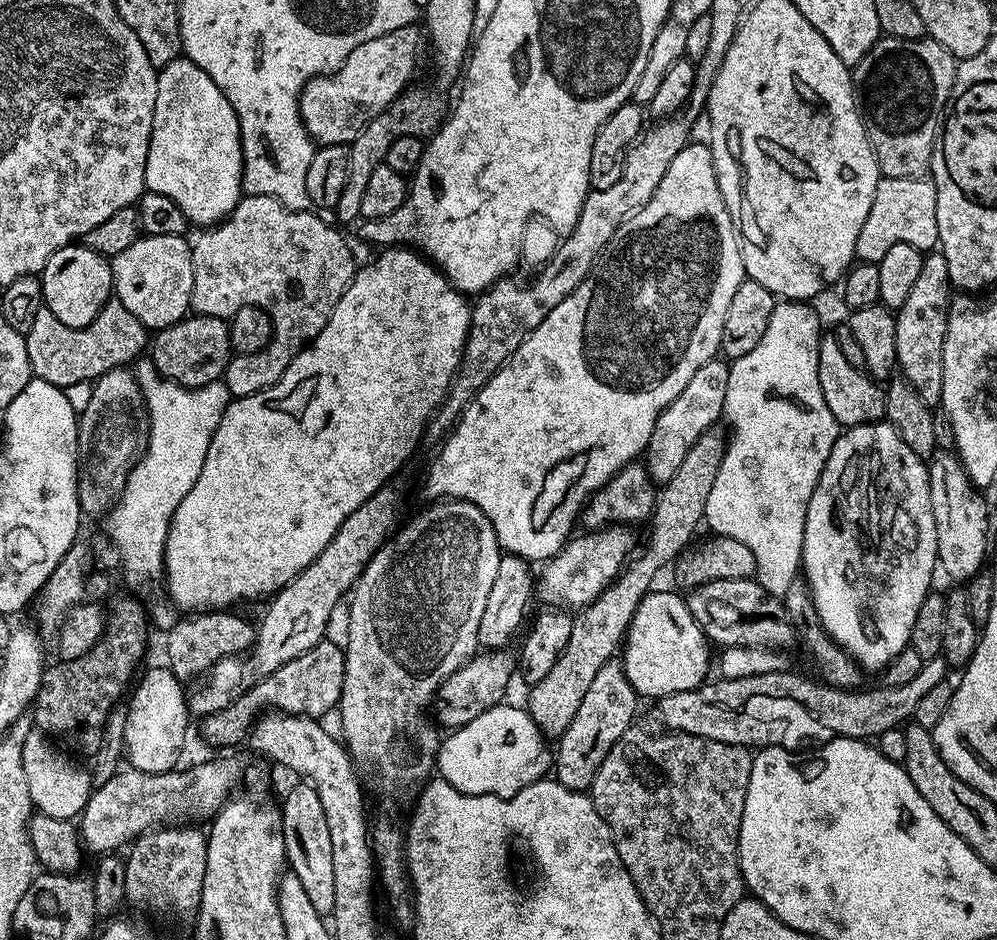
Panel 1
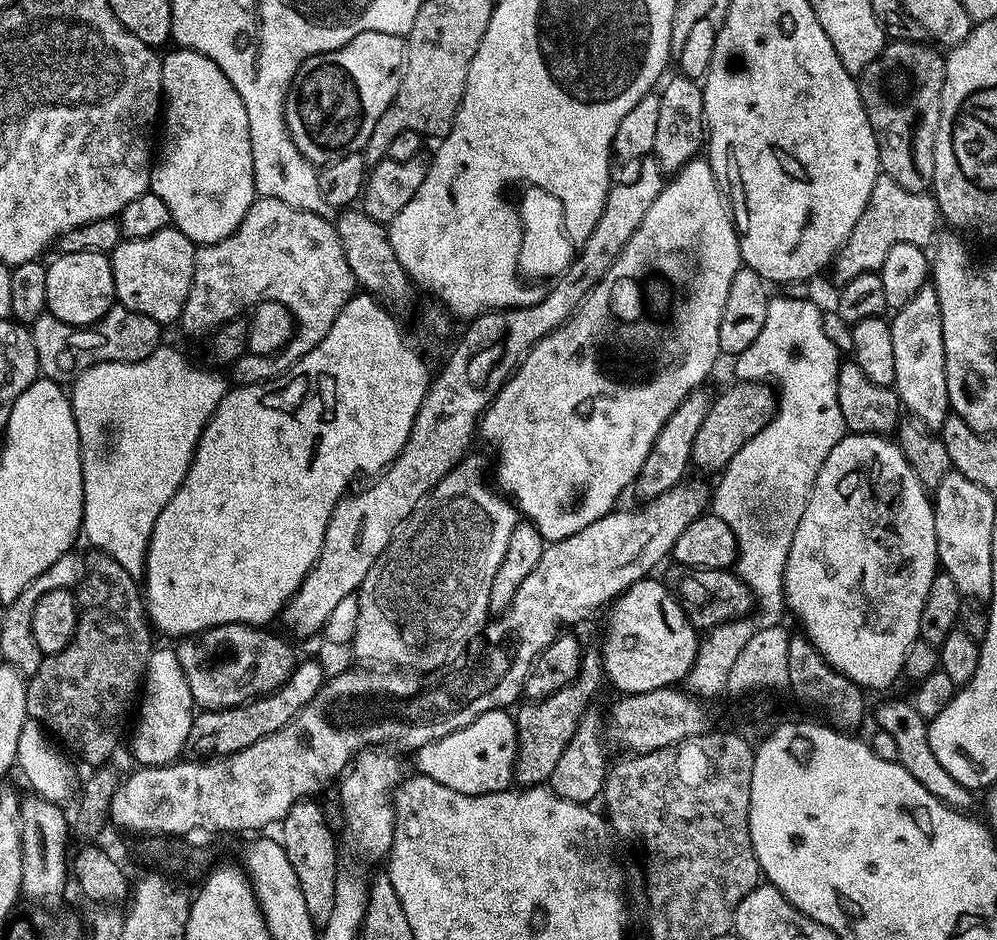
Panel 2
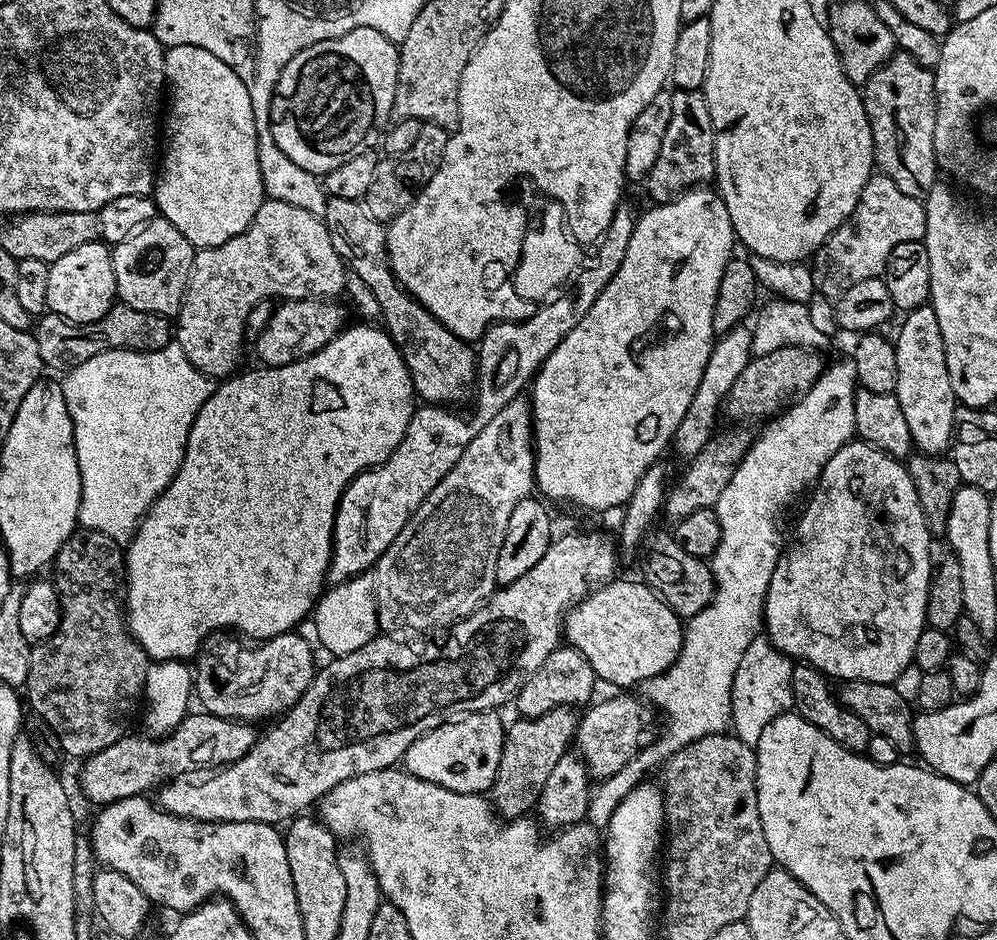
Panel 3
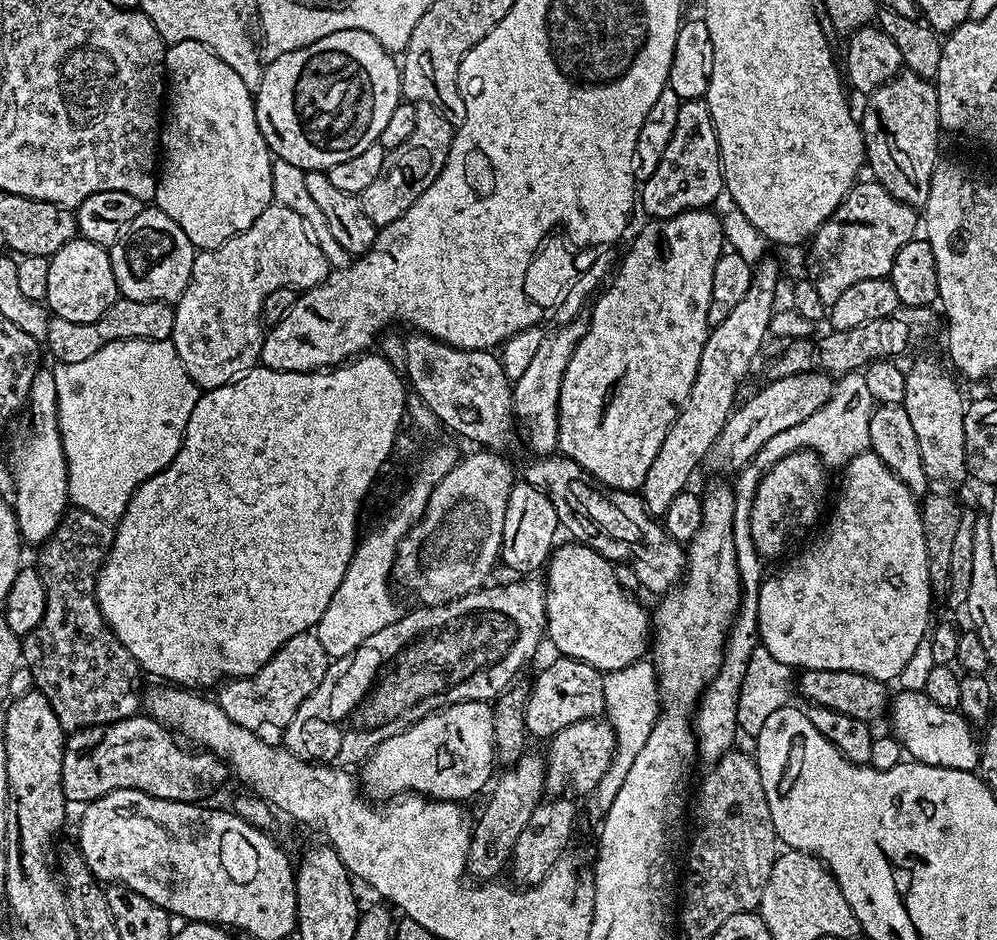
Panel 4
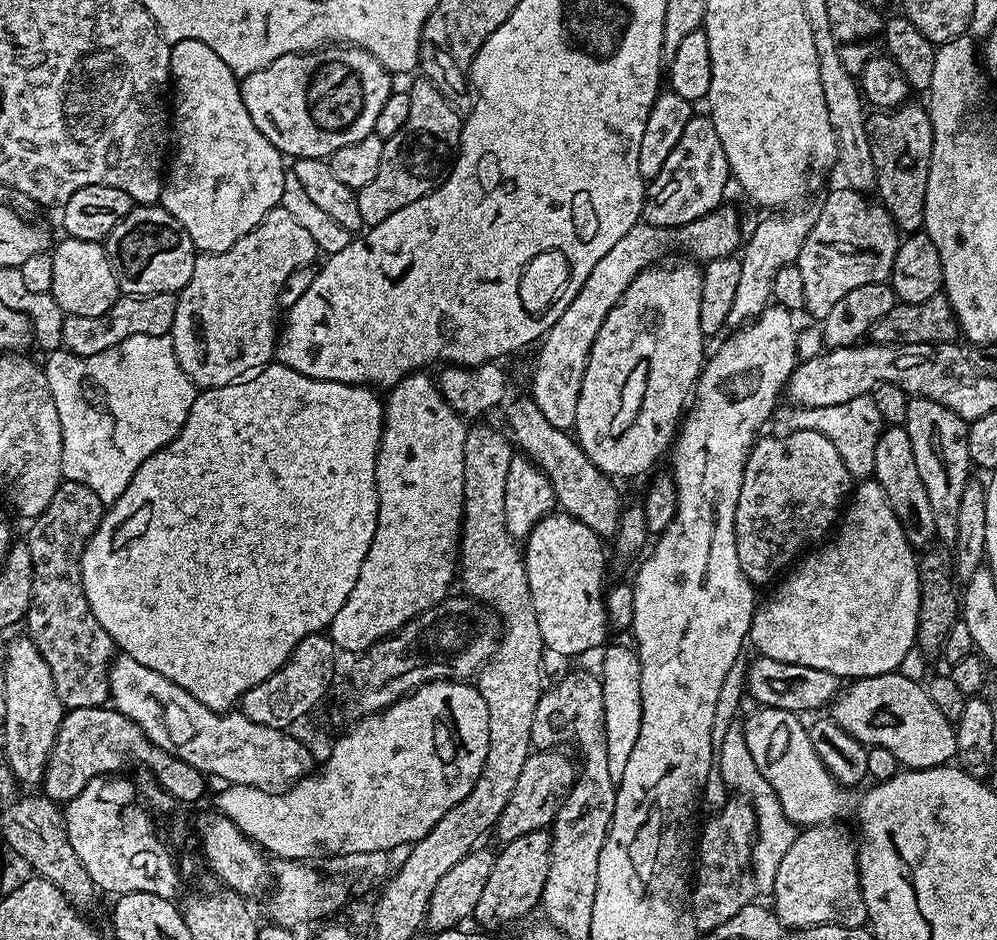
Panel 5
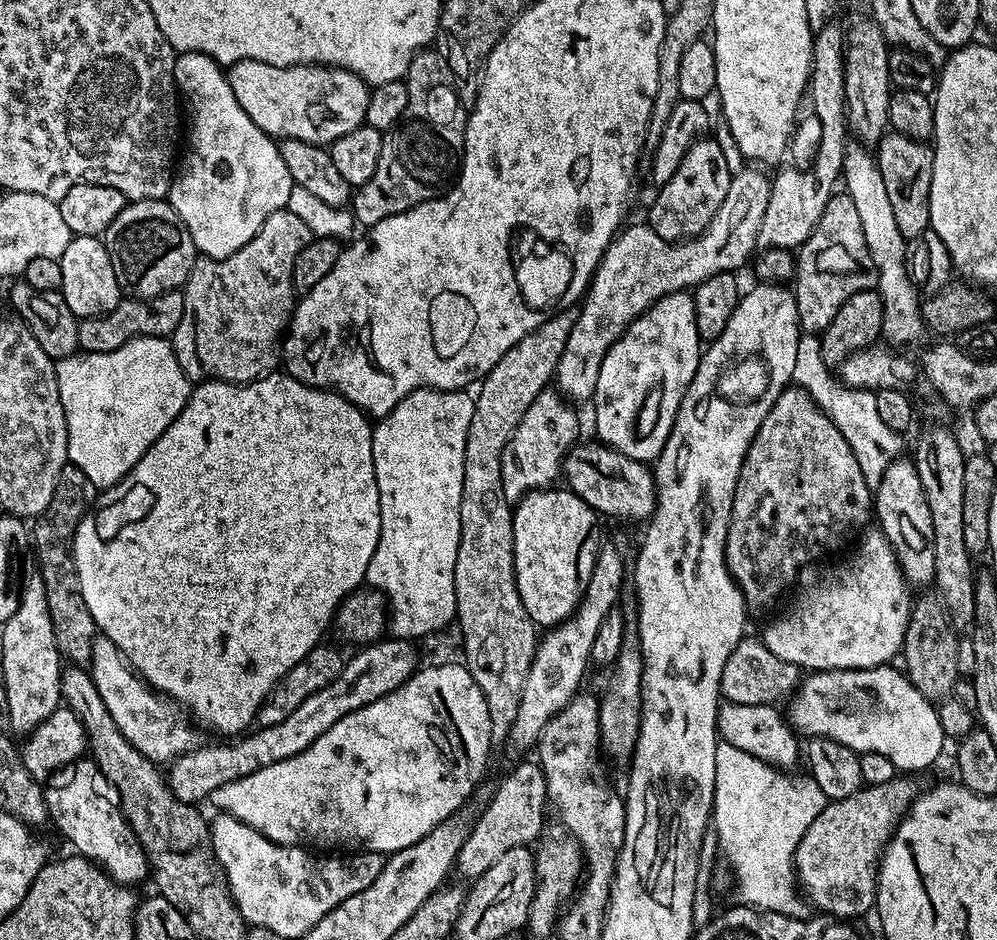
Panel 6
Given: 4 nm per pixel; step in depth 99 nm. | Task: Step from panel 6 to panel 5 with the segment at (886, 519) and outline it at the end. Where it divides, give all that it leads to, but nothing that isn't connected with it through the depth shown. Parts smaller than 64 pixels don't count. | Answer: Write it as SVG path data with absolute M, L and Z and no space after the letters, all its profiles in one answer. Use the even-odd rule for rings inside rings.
M888 426L883 429L878 438L878 446L874 450L874 479L886 490L886 498L906 534L912 547L917 550L924 550L933 539L937 539L938 533L934 530L934 514L930 510L930 498L926 498L926 486L922 486L922 477L918 475L918 465L914 463L914 446L910 446L910 434L903 426Z

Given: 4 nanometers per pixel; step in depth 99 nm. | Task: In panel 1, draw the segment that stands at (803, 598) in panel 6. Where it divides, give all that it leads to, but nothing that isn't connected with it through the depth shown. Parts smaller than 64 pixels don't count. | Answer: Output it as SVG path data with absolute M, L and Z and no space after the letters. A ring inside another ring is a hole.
M877 422L875 424L859 424L853 428L844 428L840 437L834 442L830 450L830 458L826 458L826 466L816 483L814 494L808 503L806 510L806 522L804 523L804 554L802 557L802 570L806 572L806 582L812 593L812 601L818 610L818 616L824 628L841 648L845 648L855 658L861 669L880 668L887 669L888 665L909 647L912 631L914 630L914 618L918 618L918 606L930 595L928 588L932 584L932 571L938 568L936 555L936 523L932 513L932 486L933 481L928 480L928 468L925 461L898 434L893 424Z

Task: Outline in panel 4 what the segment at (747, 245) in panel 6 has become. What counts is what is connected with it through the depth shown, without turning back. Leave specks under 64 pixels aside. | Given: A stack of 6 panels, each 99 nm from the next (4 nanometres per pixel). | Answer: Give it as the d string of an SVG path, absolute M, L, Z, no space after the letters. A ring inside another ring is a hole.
M577 318L557 327L553 336L552 333L545 335L542 346L538 346L538 351L530 362L530 367L522 373L522 378L515 380L512 385L512 411L519 427L520 424L524 427L536 454L548 454L557 447L560 383L566 374L566 366L570 366L570 358L587 329L587 323Z

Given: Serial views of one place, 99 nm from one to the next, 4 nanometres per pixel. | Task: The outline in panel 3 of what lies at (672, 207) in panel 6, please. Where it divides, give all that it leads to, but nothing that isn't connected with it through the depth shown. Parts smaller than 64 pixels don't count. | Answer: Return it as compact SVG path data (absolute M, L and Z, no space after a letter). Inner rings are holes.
M685 88L673 91L670 126L666 126L666 135L662 137L662 150L658 150L658 162L654 162L654 170L650 170L646 181L648 192L656 204L677 200L684 192L707 185L715 177L715 137L703 91L691 92Z

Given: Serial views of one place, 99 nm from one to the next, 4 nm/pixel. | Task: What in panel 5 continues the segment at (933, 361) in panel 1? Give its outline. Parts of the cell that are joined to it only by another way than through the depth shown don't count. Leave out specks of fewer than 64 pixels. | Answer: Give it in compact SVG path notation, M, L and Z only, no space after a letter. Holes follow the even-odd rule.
M909 399L908 409L903 427L910 434L910 446L914 446L914 463L918 465L918 475L922 477L922 486L926 486L926 498L930 498L930 510L934 514L934 530L939 539L944 539L945 545L952 545L958 530L958 506L962 503L962 490L966 490L970 479L970 459L968 457L968 430L969 425L954 410L946 410L933 400Z

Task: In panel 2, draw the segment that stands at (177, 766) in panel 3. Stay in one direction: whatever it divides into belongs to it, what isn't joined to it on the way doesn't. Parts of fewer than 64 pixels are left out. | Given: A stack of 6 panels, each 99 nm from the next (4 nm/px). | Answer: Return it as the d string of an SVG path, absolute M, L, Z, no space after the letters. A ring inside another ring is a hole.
M301 659L278 690L259 696L248 704L239 704L237 708L197 711L192 717L187 751L193 752L196 758L219 758L246 750L246 746L254 746L254 742L289 724L312 701L314 694L318 694L325 679L326 671L318 661Z

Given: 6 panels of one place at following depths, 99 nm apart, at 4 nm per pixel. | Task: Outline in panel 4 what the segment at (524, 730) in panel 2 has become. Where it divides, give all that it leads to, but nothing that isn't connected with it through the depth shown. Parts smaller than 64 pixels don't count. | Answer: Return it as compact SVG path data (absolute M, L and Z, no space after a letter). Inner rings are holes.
M532 750L525 751L524 755L507 765L503 771L501 776L499 773L495 777L494 783L487 793L488 802L480 817L474 820L472 828L472 841L466 858L466 872L476 882L495 881L499 877L496 875L503 868L505 871L509 867L513 857L512 851L518 838L522 835L522 830L526 830L526 826L530 822L530 814L534 814L534 810L546 796L544 786L546 760L543 755L535 756Z

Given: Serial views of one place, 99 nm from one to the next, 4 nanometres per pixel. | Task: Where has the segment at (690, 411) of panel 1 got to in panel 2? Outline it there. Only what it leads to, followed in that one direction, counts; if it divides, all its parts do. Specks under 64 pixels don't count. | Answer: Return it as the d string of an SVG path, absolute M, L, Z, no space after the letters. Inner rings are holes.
M704 390L691 392L663 424L663 428L659 431L658 438L655 439L654 446L651 447L650 454L646 456L632 487L632 494L635 494L639 503L653 500L658 494L665 493L666 490L672 489L685 479L687 475L685 472L691 465L693 440L697 437L698 429L702 426L712 401L713 397L709 394L707 396Z

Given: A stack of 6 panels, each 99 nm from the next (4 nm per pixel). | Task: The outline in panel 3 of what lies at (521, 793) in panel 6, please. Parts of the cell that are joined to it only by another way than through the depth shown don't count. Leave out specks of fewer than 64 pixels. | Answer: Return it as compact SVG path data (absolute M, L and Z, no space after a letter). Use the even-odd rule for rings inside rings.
M632 694L616 695L620 696L612 696L609 700L597 699L587 709L589 712L579 717L576 726L575 751L584 759L589 777L600 782L608 780L632 759L639 757L650 740L648 731L652 728L653 709L643 699L635 700L634 697L628 696Z

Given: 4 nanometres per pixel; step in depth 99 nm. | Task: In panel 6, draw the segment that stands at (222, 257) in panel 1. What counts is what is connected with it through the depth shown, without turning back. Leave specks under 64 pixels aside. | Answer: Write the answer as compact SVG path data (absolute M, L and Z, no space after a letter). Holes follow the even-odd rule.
M287 207L270 214L242 250L221 260L200 256L192 265L192 273L182 285L182 322L170 337L189 380L219 378L246 384L281 367L282 341L298 299L292 286L294 258L314 238L307 222L292 211Z

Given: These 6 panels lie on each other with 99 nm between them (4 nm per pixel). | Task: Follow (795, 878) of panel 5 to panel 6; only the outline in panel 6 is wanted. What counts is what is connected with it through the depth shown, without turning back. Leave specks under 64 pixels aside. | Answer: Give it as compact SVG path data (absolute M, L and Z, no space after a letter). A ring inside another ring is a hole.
M897 778L886 782L882 786L874 786L869 784L865 787L859 788L854 794L850 794L850 798L842 798L841 800L834 800L828 802L825 808L810 823L809 829L802 835L801 841L798 842L795 854L795 878L798 881L798 888L801 893L806 897L807 903L814 909L821 908L821 913L827 914L832 918L839 918L845 922L855 921L855 916L864 916L867 912L871 913L876 907L876 878L880 871L880 860L884 857L884 848L892 841L892 835L895 834L897 826L900 821L908 815L908 809L912 807L918 795L918 787L912 778Z

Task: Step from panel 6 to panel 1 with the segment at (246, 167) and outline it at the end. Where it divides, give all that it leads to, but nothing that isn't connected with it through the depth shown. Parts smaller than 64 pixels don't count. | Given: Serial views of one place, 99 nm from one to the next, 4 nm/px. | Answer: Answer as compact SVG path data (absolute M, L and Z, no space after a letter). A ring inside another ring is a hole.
M177 58L156 74L158 94L154 98L154 118L150 130L150 150L146 154L145 189L166 194L178 202L182 214L196 226L219 224L242 198L240 179L244 173L240 127L234 108L206 70L192 60Z

